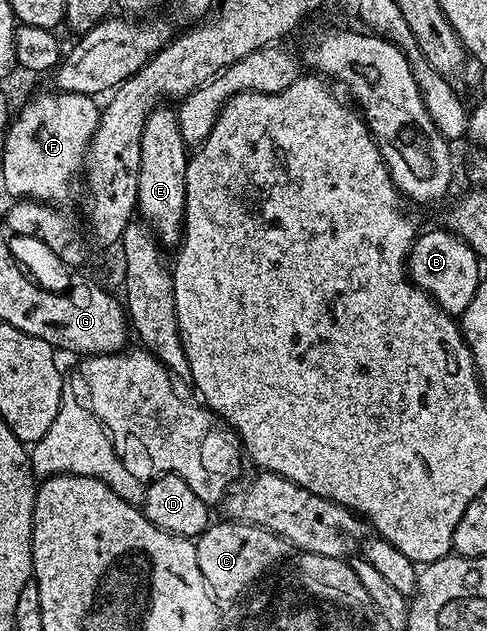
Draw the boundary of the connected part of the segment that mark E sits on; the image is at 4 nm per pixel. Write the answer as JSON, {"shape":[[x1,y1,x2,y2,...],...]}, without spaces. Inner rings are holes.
{"shape":[[172,107,155,109,142,127,142,163,138,167,138,199,136,208,145,225,152,230,161,246,179,246,184,236,186,207,186,167,189,146,182,139,177,110]]}

